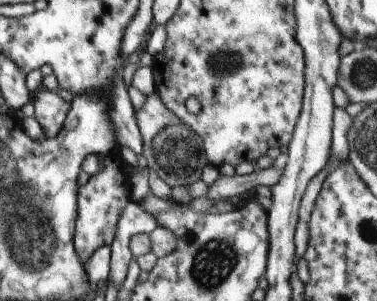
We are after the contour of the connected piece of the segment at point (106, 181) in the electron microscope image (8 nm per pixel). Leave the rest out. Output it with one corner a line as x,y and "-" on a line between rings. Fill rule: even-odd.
110,149
110,153
97,153
103,162
100,172
89,177
84,185
77,189
77,217
75,225
75,250
84,265
102,246
111,245
116,237
118,220
122,209
131,200
130,166
121,158
117,149

